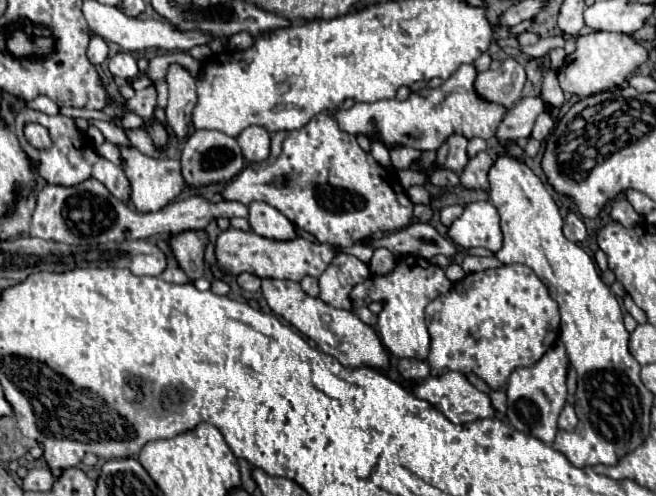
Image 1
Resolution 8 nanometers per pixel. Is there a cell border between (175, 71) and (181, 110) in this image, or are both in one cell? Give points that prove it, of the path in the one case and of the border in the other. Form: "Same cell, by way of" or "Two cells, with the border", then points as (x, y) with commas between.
Same cell, by way of (177, 91)

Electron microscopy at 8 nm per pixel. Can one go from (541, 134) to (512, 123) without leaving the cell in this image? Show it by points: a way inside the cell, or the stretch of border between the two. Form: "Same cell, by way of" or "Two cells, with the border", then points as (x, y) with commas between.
Two cells, with the border (531, 137), (531, 132), (534, 128), (534, 123), (536, 122), (537, 116), (539, 116), (539, 114), (542, 114), (544, 111)

